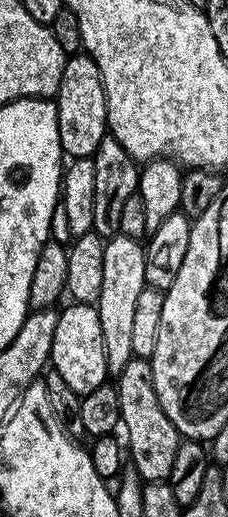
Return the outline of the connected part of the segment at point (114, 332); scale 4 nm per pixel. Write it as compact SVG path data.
M121 234L111 236L104 243L104 283L100 286L100 298L96 305L100 314L100 334L104 334L104 358L106 370L117 378L124 366L135 359L132 350L132 325L140 294L147 288L144 278L146 249L139 241Z

